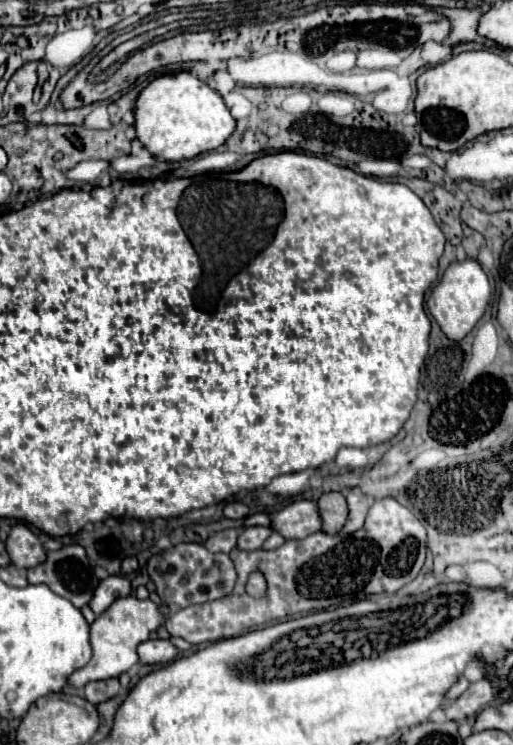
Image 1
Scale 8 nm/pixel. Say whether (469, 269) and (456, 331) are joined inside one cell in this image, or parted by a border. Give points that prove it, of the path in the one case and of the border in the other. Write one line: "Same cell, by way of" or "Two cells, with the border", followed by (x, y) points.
Same cell, by way of (464, 297), (461, 316), (454, 328)

